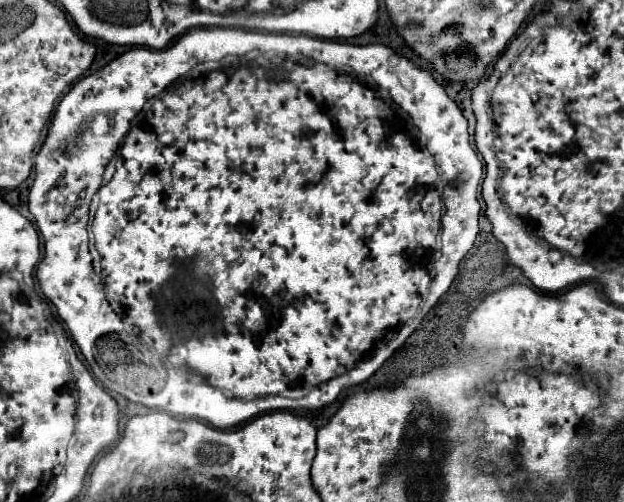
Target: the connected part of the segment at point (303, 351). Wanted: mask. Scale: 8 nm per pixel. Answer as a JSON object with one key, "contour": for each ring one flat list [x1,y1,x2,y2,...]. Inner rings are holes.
{"contour":[[197,28,197,30,189,30,187,34,179,36,169,48,163,48,163,50,149,50,149,48,135,48,135,50,129,50,129,52,121,54,119,58,115,58,113,62,109,62,105,68,101,68,101,70,97,70,95,74,85,76,83,80,79,80,79,82,63,96,63,100,59,102,57,112,55,112,55,118,53,118,53,122,51,122,51,128,49,128,49,134,47,134,47,136,49,136,49,146,43,146,43,150,39,150,39,154,35,156,35,182,33,182,31,192,29,192,28,196,28,208,33,215,35,227,39,234,43,236,43,242,45,242,45,258,43,258,41,264,37,266,37,278,39,278,39,284,41,284,44,297,55,304,57,314,61,316,61,320,65,322,69,334,71,334,73,340,77,342,81,354,85,356,87,364,91,366,91,372,95,374,95,378,97,378,103,386,107,386,109,390,113,390,113,392,117,392,117,394,129,398,131,402,139,402,139,404,149,406,149,408,161,408,163,412,167,412,167,414,171,414,171,416,175,416,175,418,181,418,181,420,189,420,189,418,203,420,203,422,207,422,207,424,211,424,211,426,215,426,215,428,221,428,221,430,239,426,239,424,243,424,243,422,247,422,247,420,251,420,251,418,255,418,255,416,259,416,259,414,267,414,267,412,275,412,275,410,295,410,295,408,309,408,309,410,315,410,315,408,321,408,321,406,333,402,333,400,339,396,339,392,341,392,343,388,365,382,365,380,367,380,367,378,369,378,369,376,371,376,371,374,373,374,373,372,375,372,375,370,377,370,377,368,379,368,379,366,381,366,381,364,383,364,383,362,407,340,407,338,409,338,409,334,415,330,415,326,423,320,423,314,427,314,427,312,437,304,439,298,449,290,449,286,453,284,453,280,455,280,455,276,457,276,459,262,461,262,463,256,471,250,471,246,473,246,473,242,475,242,475,236,477,236,477,232,479,232,477,220,479,220,479,212,481,212,481,204,479,204,479,186,481,186,481,180,483,180,483,164,481,164,477,152,475,152,473,146,471,146,471,138,469,138,469,130,467,130,467,120,465,120,465,116,461,114,459,106,445,94,443,86,437,84,429,72,417,68,413,62,409,62,407,58,395,54,391,48,387,48,387,46,383,46,383,44,355,46,355,44,345,44,345,42,335,42,335,40,321,40,321,38,313,38,313,36,305,36,305,34,247,32,247,30,241,30,241,28],[265,52,277,52,279,56,273,56,271,60,269,60,269,58,265,60,265,58,261,56,261,58,255,60,256,56,265,54],[228,61,232,62,230,65,235,65,235,70,233,70,233,72,225,72],[439,174,441,174,441,182,443,182,443,204,445,204,445,208,447,208,447,210,442,211,443,224,440,225,443,226,443,228,440,229,439,216,441,216,441,198,439,198,439,192,437,192,437,188,435,188,435,182,437,182],[96,248,97,252,99,252,99,256,101,256,101,262,93,261,91,254,96,252],[127,326,137,328,137,330,139,330,139,338,141,338,144,343,138,340,135,341,135,336,129,334],[335,376,337,376,337,384,323,386,323,392,309,392,307,396,297,398,297,400,283,398,283,396,269,396,269,394,281,394,281,392,285,392,285,390,289,390,289,388,307,388,307,390,311,390,311,388,315,388,315,386,319,386,319,384,323,384,323,382,327,382,327,380,331,380,331,378,335,378]]}

